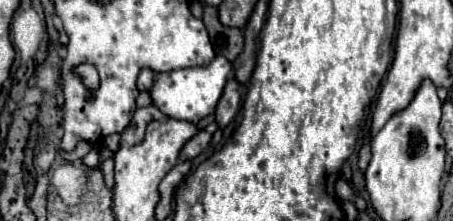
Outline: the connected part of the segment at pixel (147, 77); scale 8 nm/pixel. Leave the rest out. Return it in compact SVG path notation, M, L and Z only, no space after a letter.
M142 69L142 71L138 73L136 87L138 87L140 91L148 91L152 83L154 83L154 71L152 71L152 69Z

